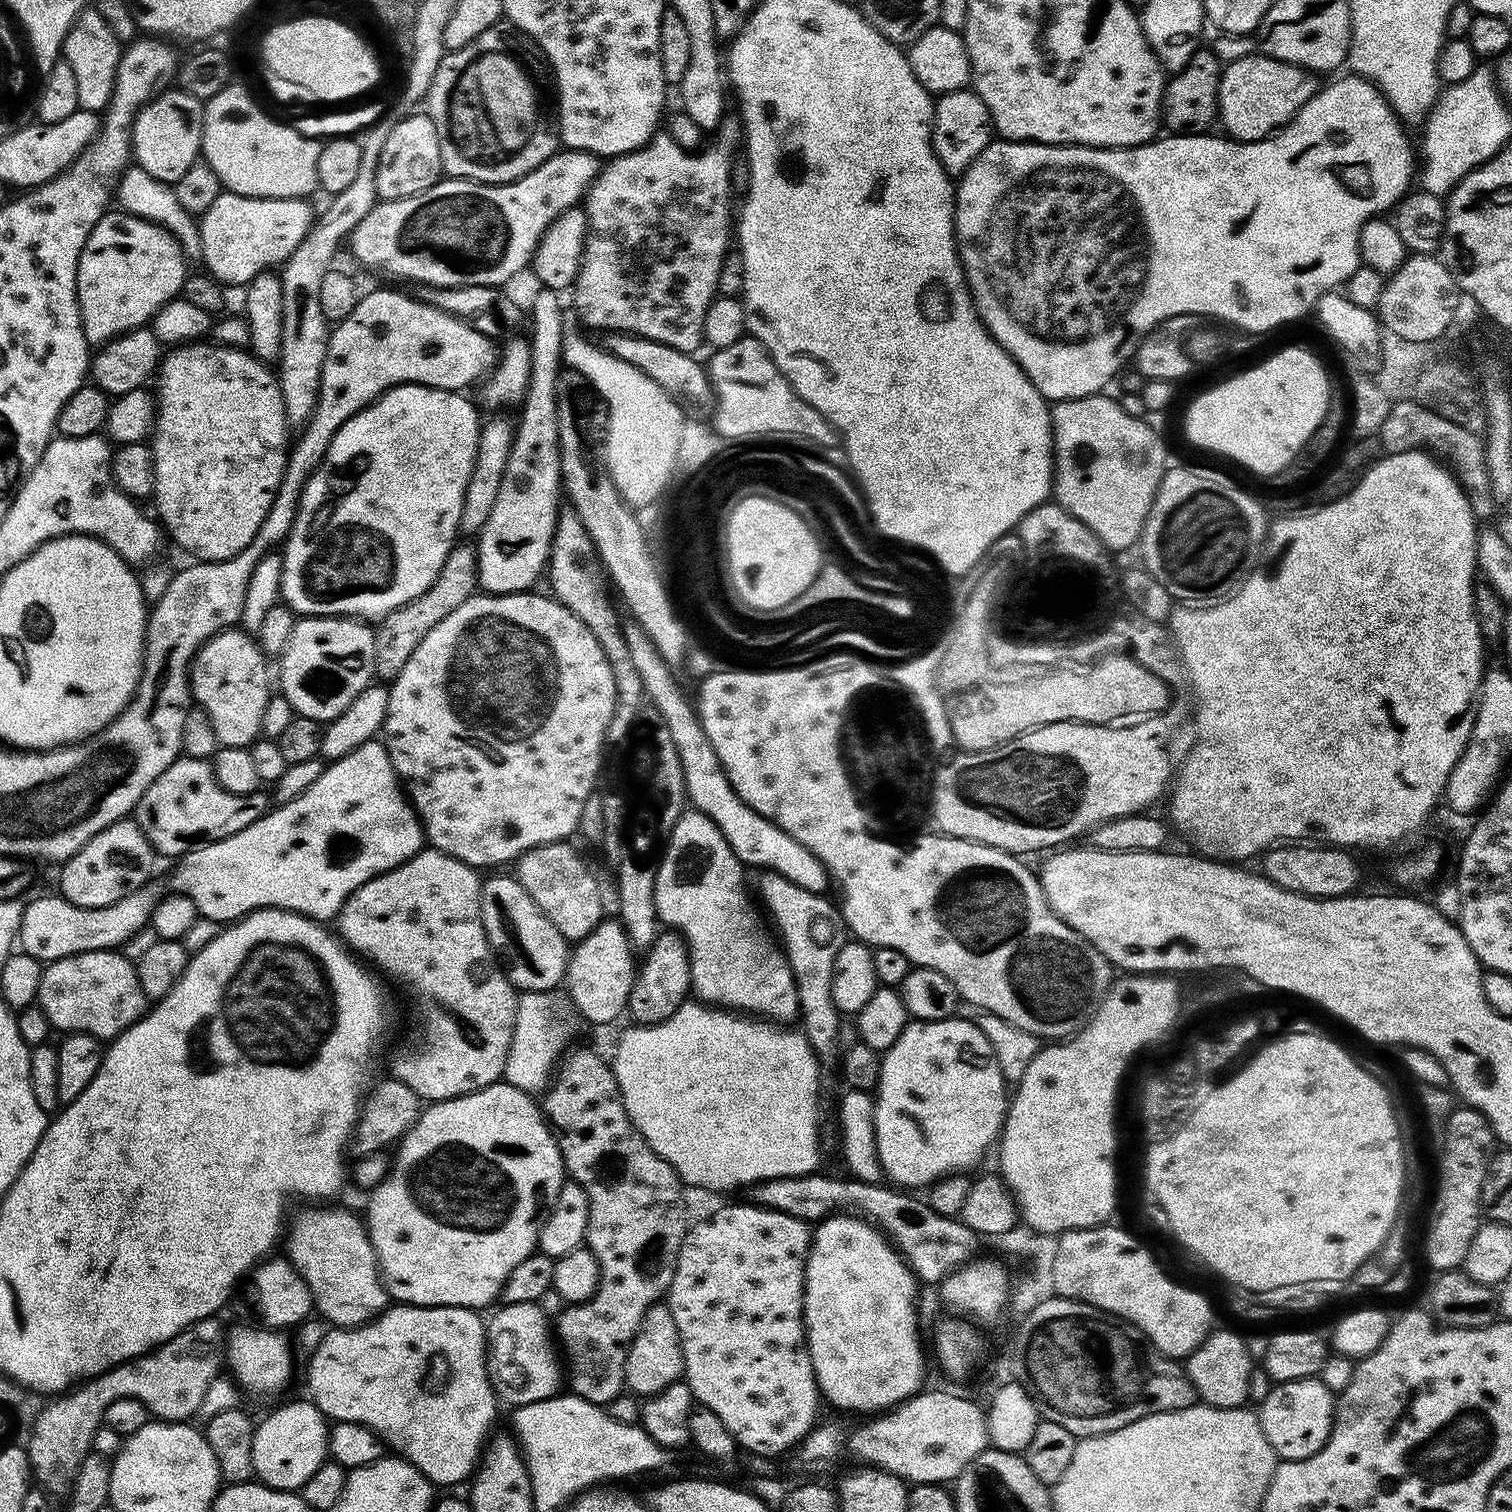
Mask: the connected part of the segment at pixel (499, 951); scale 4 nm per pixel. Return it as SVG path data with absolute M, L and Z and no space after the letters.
M511 875L483 881L480 909L488 945L498 957L512 987L523 992L551 992L561 987L568 970L569 941L558 934L554 922L538 910L534 898Z

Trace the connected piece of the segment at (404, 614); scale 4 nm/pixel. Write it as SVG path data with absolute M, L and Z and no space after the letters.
M471 543L453 547L448 553L446 562L442 566L439 578L432 583L430 590L418 594L406 606L394 610L383 620L375 625L374 631L374 676L377 681L391 682L398 674L402 674L402 666L410 662L410 654L418 650L418 642L446 618L446 614L451 614L462 606L477 591L478 581L476 578L476 555L475 547Z

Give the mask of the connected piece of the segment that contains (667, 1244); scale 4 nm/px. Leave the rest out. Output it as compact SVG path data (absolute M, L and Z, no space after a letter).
M574 1048L565 1051L559 1061L558 1071L543 1093L542 1111L560 1148L565 1173L571 1180L578 1182L582 1190L586 1190L590 1218L584 1238L586 1247L594 1254L600 1267L600 1285L589 1300L567 1305L555 1317L554 1332L559 1347L564 1347L563 1359L568 1359L566 1380L572 1383L571 1391L594 1404L608 1406L621 1395L620 1391L625 1391L624 1367L628 1348L648 1311L665 1299L668 1287L672 1284L680 1247L690 1229L690 1221L684 1209L685 1185L670 1162L662 1159L644 1141L626 1114L611 1063L588 1048Z

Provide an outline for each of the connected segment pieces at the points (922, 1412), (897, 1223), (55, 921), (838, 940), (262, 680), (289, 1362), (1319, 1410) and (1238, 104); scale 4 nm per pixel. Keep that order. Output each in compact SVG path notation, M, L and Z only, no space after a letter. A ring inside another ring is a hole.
M924 1390L908 1401L855 1428L848 1440L861 1463L883 1469L917 1484L948 1484L989 1447L985 1409L972 1400L944 1390Z
M813 1174L810 1176L791 1176L790 1178L763 1180L747 1189L746 1195L749 1196L747 1196L747 1199L758 1207L772 1208L775 1211L792 1215L794 1218L805 1222L819 1222L836 1213L859 1216L871 1222L888 1237L892 1247L904 1257L904 1261L908 1263L912 1273L916 1275L917 1281L924 1283L925 1280L926 1283L932 1284L932 1286L939 1285L941 1280L946 1279L950 1273L958 1271L959 1268L963 1268L977 1255L976 1243L978 1243L978 1237L976 1233L970 1231L958 1218L944 1217L942 1214L936 1213L930 1204L923 1199L922 1201L915 1200L912 1197L915 1195L904 1190L897 1190L892 1186L883 1188L883 1183L880 1182L869 1182L855 1178L835 1180L832 1176L820 1175Z
M149 882L138 891L131 892L126 898L106 907L74 906L58 894L36 898L24 907L18 933L21 949L28 956L41 962L61 960L64 957L76 956L78 953L117 949L147 927L163 896L164 890L161 886Z
M765 871L761 876L764 877L760 880L760 896L764 899L769 914L776 919L775 931L778 936L780 931L782 951L788 957L788 965L796 979L800 1003L798 1020L799 1023L804 1023L804 1037L808 1039L817 1060L825 1065L835 1065L842 1052L842 1046L840 1048L836 1041L840 1036L842 1013L837 1010L834 1002L832 975L838 950L842 950L842 946L850 940L844 913L827 900L827 895L802 890L802 886L794 886L794 882L782 878L776 872Z
M233 626L211 636L208 643L196 653L190 669L192 698L214 726L217 745L229 748L247 748L256 743L263 726L268 690L266 653L249 633Z
M240 1324L237 1328L227 1329L226 1364L232 1367L231 1375L243 1391L245 1388L252 1396L272 1396L291 1382L292 1371L296 1368L296 1360L292 1357L292 1340L288 1337L291 1335L278 1328L253 1324Z
M1319 1378L1285 1380L1273 1386L1270 1394L1266 1394L1266 1398L1259 1401L1258 1415L1262 1426L1262 1434L1266 1434L1266 1442L1270 1442L1270 1446L1281 1461L1305 1460L1314 1454L1318 1454L1318 1450L1324 1448L1324 1443L1328 1441L1328 1435L1332 1432L1334 1393L1326 1390L1326 1386Z
M1263 54L1238 58L1223 65L1218 90L1218 120L1233 140L1262 140L1284 127L1318 91L1317 73Z

